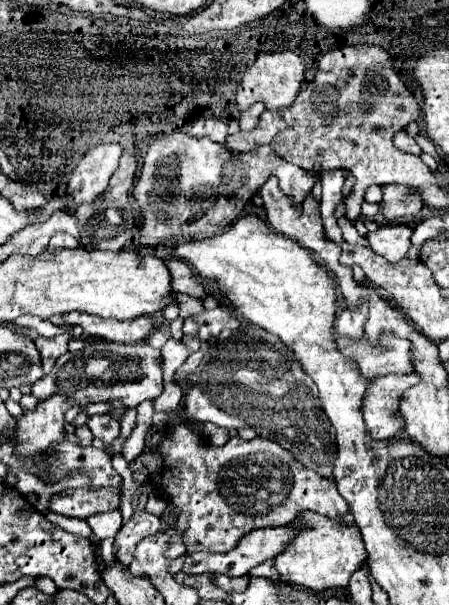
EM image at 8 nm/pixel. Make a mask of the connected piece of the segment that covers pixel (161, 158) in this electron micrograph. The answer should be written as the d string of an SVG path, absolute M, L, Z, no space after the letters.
M188 134L158 138L144 156L142 172L132 192L142 216L138 246L158 248L178 238L204 240L220 234L238 220L244 206L270 176L278 178L280 190L292 198L298 210L316 182L316 174L284 162L266 146L248 154L232 154L224 144L216 144L210 138L192 138Z

